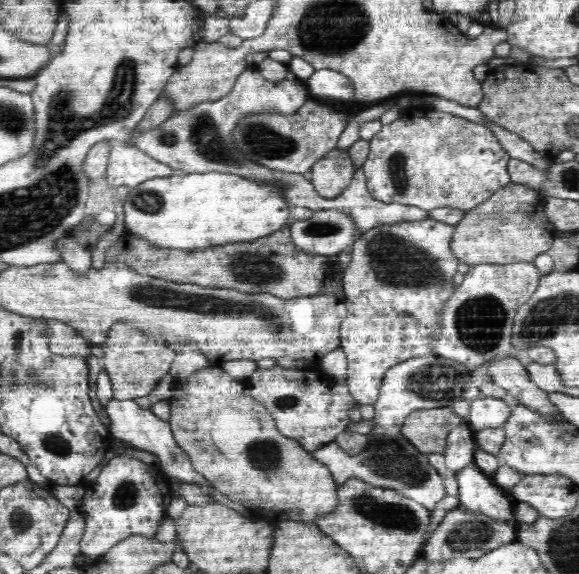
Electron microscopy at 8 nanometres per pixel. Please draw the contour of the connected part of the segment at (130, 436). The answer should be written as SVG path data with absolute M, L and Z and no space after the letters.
M113 399L104 408L110 419L110 432L114 440L129 443L138 450L154 453L158 457L160 467L167 477L197 484L200 487L208 486L205 476L193 468L189 455L179 447L179 444L173 438L169 419L159 418L151 410L139 407L133 400L117 401Z

